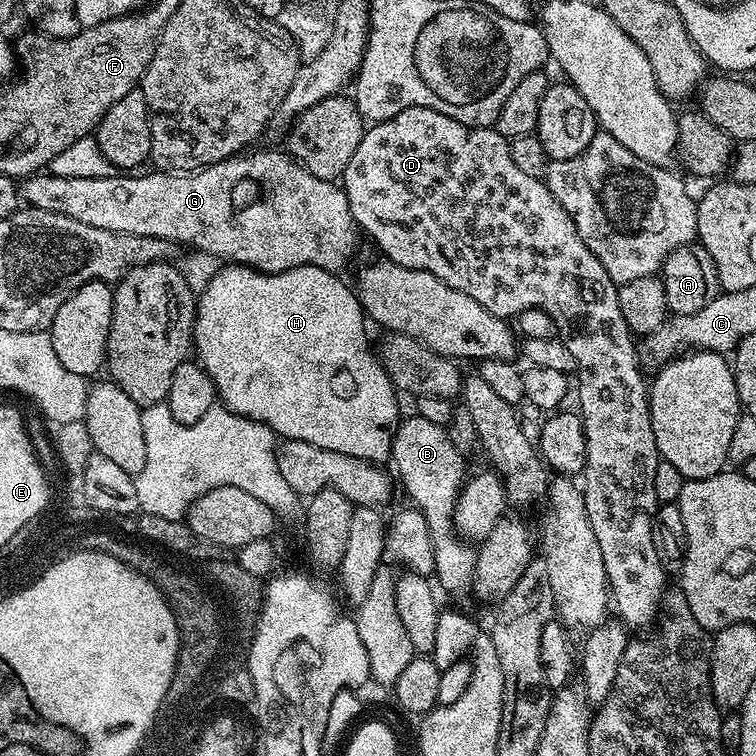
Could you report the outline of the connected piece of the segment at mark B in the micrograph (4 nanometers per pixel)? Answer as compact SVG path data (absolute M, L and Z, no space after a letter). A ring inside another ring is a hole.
M415 414L410 418L401 419L397 429L396 437L392 443L391 463L396 463L396 468L400 471L400 480L404 483L404 488L408 491L411 503L426 518L426 526L430 526L430 538L432 539L432 549L434 550L435 579L440 579L439 587L445 588L448 592L460 592L464 588L464 583L471 581L476 575L476 553L477 549L469 541L457 536L456 525L452 522L452 515L456 509L456 498L460 495L460 489L466 479L464 472L465 457L461 456L458 450L454 450L454 442L450 442L447 431L441 425L434 422L426 422L426 418Z

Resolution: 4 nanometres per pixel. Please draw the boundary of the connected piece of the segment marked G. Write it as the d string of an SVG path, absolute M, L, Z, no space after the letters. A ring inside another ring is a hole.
M249 151L247 155L234 155L228 160L212 164L208 168L201 168L200 171L191 174L151 170L152 172L146 173L145 176L136 176L140 174L112 174L116 176L97 174L90 178L70 178L69 176L54 176L51 171L44 170L39 174L27 177L23 181L22 200L27 207L46 210L50 214L62 214L66 218L86 222L86 226L98 226L98 230L114 230L122 234L134 234L146 238L162 238L163 240L169 240L173 246L189 244L190 247L197 248L198 251L205 252L208 256L217 256L218 259L224 260L220 262L245 264L248 268L256 269L257 272L285 272L291 268L309 264L310 266L318 266L327 272L343 273L343 268L351 262L356 247L359 246L360 240L362 241L362 233L356 227L356 219L350 214L350 202L346 198L343 187L339 183L323 180L314 174L310 174L310 170L306 170L303 164L292 159L287 151L251 152Z

